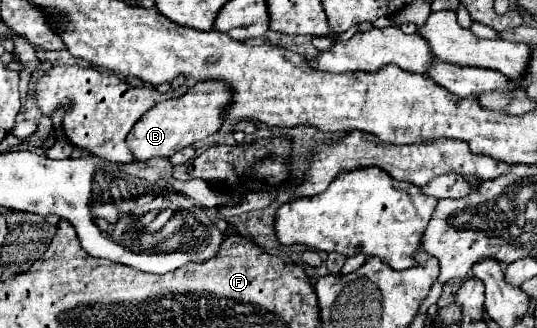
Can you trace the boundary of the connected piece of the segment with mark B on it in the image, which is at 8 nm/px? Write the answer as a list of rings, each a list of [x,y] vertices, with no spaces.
[[[199,82],[193,84],[183,96],[157,104],[129,132],[127,146],[131,154],[137,162],[147,162],[151,158],[169,158],[177,150],[207,138],[221,128],[225,120],[221,110],[225,110],[227,100],[229,94],[225,94],[225,86],[221,86],[221,82]]]

